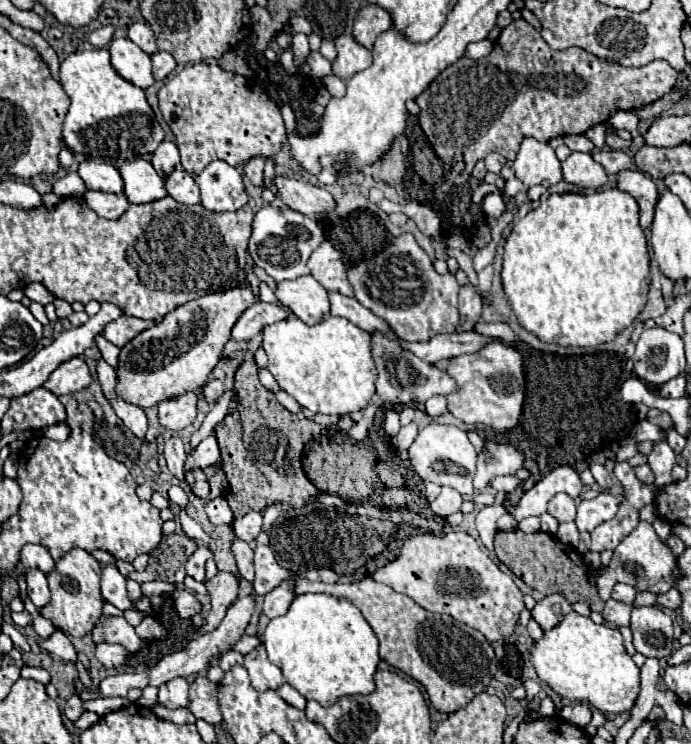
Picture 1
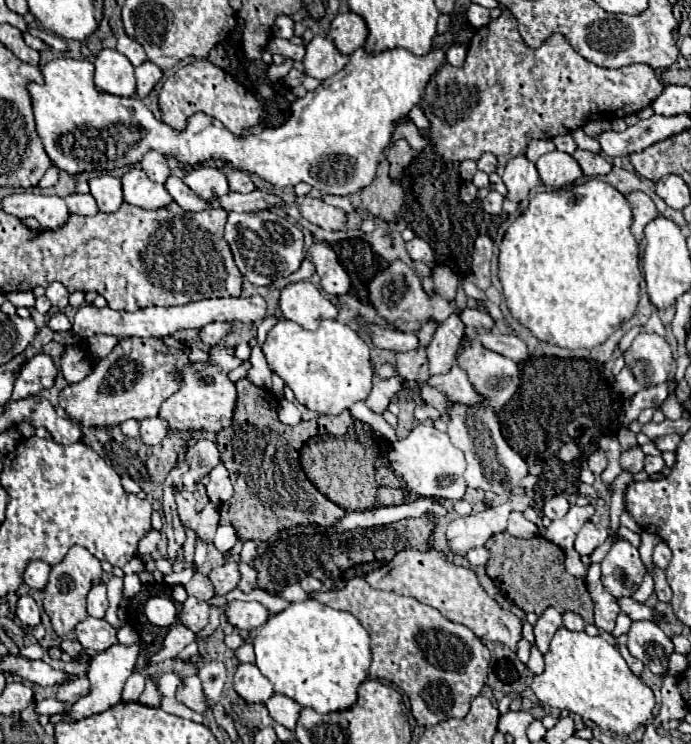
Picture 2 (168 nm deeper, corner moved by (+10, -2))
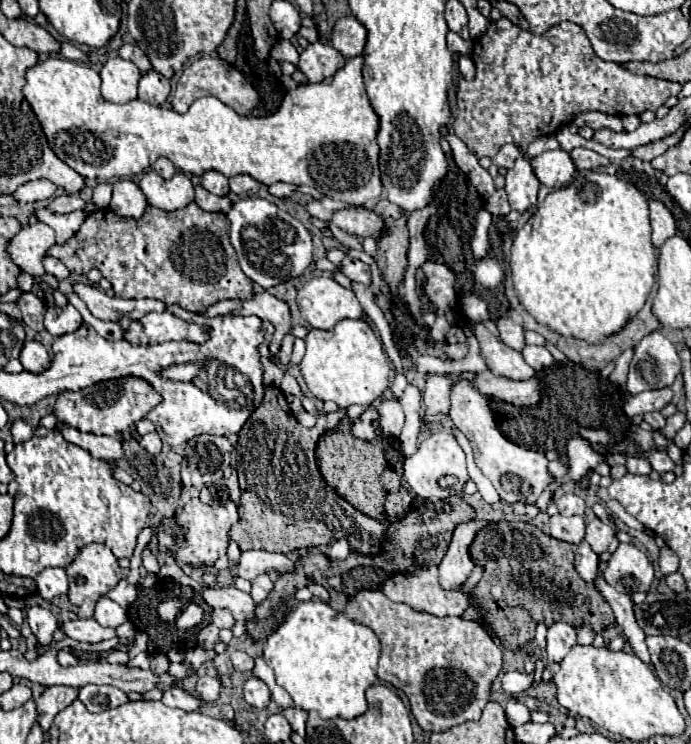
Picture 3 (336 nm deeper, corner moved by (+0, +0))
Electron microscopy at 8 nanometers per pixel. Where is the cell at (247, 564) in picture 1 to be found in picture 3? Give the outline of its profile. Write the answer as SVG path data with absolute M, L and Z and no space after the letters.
M267 574L257 576L257 578L253 580L253 590L251 590L253 602L255 602L255 604L261 604L261 602L269 596L271 590L273 590L273 582L269 580L269 576L267 576Z

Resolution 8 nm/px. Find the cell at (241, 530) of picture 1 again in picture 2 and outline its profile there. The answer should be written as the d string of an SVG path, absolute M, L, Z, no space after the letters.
M221 524L219 528L217 528L217 534L215 534L215 540L213 540L213 544L215 544L215 548L219 550L219 552L229 552L235 544L237 544L237 530L231 526L231 524Z

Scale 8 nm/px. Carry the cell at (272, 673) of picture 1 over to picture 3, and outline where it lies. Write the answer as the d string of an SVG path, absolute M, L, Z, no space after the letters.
M251 676L245 686L243 686L243 696L247 700L247 704L255 706L255 708L265 708L271 700L271 692L267 688L267 684L255 676Z

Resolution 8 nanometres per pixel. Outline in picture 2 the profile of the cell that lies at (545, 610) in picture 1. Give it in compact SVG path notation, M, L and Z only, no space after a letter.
M549 606L549 608L539 616L537 624L533 626L533 632L535 632L535 644L537 644L537 648L541 650L541 654L547 652L553 634L555 634L557 628L561 628L561 626L563 626L561 612L557 612L553 606Z

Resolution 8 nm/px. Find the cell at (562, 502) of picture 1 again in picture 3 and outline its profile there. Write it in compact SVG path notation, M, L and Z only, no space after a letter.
M567 492L561 498L557 498L557 508L559 508L559 514L563 514L563 516L573 516L573 514L583 516L585 502L583 502L583 498Z

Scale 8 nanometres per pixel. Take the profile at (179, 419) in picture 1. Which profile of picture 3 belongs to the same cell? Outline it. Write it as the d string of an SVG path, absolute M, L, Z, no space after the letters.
M151 432L151 434L145 434L139 444L149 452L149 454L159 454L161 452L161 438L157 432Z

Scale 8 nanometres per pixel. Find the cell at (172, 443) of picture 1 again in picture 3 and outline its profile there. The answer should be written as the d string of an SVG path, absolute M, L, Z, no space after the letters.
M195 498L191 504L185 504L177 518L165 522L171 522L171 528L165 528L165 534L157 534L159 552L169 552L177 562L183 562L189 568L209 568L219 556L227 552L229 530L239 522L239 514L233 502L227 502L227 506L221 508L211 508Z

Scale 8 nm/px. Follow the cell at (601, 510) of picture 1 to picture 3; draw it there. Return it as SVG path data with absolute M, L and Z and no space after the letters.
M555 514L549 518L549 530L551 536L563 542L571 542L571 544L579 544L585 536L585 522L581 516L561 516Z

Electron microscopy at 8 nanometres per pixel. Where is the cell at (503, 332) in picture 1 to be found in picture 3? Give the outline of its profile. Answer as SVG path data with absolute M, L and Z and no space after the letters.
M499 318L497 328L501 334L501 340L515 350L523 350L525 346L525 328L521 324L515 324L511 318Z

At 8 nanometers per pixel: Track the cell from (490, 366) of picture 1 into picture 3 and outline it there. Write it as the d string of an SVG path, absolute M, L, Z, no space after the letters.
M483 324L475 326L475 336L481 344L481 354L493 374L513 380L529 380L535 376L535 370L523 360L521 352L511 350L509 346L499 342Z

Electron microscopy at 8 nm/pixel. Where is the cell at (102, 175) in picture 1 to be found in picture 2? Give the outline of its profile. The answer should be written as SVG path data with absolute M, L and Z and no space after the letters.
M99 172L93 178L89 178L89 188L101 212L115 212L123 204L121 180L107 172Z

